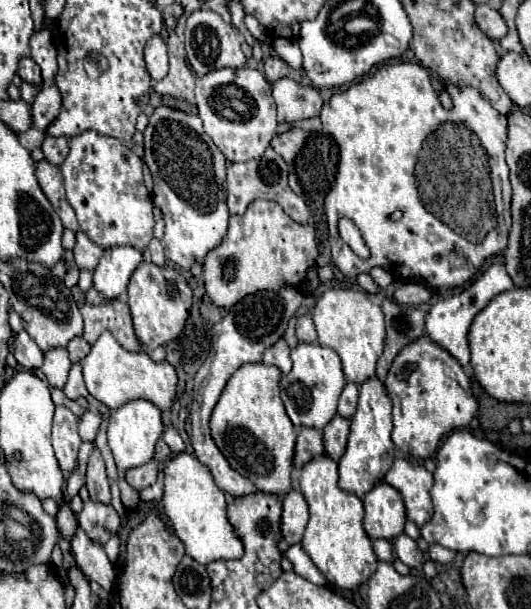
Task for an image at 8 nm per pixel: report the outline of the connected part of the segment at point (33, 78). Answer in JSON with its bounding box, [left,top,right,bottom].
[19,57,41,85]

